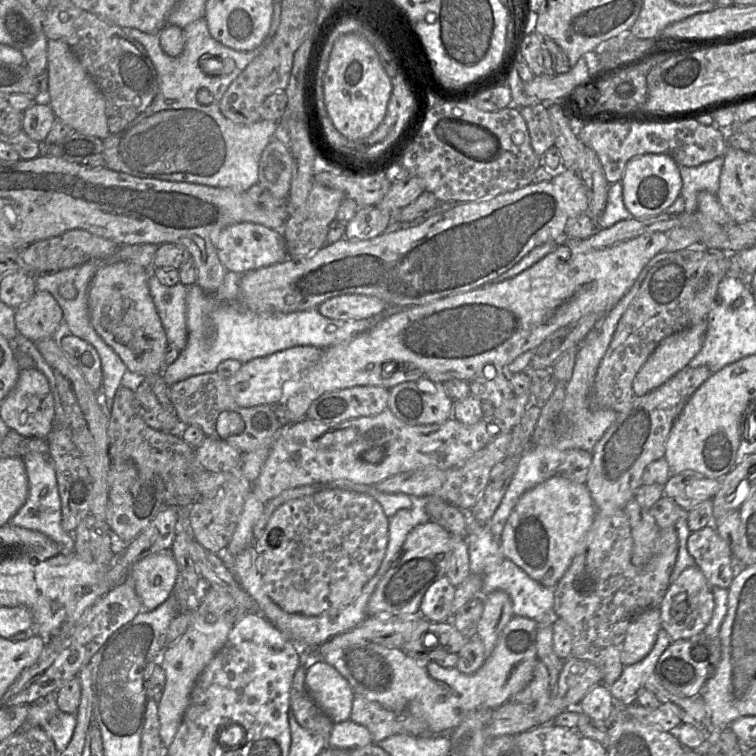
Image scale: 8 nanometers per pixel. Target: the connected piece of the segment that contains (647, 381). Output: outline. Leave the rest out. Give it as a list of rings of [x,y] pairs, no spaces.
[[[705,319],[664,338],[635,377],[635,396],[643,396],[658,388],[687,367],[702,348],[707,328]]]

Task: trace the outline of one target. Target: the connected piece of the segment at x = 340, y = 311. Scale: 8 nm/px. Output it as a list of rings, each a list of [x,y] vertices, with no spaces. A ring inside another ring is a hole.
[[[348,294],[326,300],[317,310],[324,317],[333,320],[360,320],[377,315],[387,307],[385,302],[376,297]]]

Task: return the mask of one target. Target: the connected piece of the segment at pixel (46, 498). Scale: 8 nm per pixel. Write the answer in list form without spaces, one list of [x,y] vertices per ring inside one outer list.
[[[28,453],[22,457],[28,479],[28,496],[24,505],[11,518],[9,524],[40,532],[68,552],[75,552],[75,533],[67,533],[61,527],[61,499],[55,468],[49,464],[49,456]]]

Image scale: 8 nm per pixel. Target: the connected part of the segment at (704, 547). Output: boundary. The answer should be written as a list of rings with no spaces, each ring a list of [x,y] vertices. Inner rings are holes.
[[[714,525],[690,532],[687,549],[711,587],[729,588],[735,575],[733,553]]]

